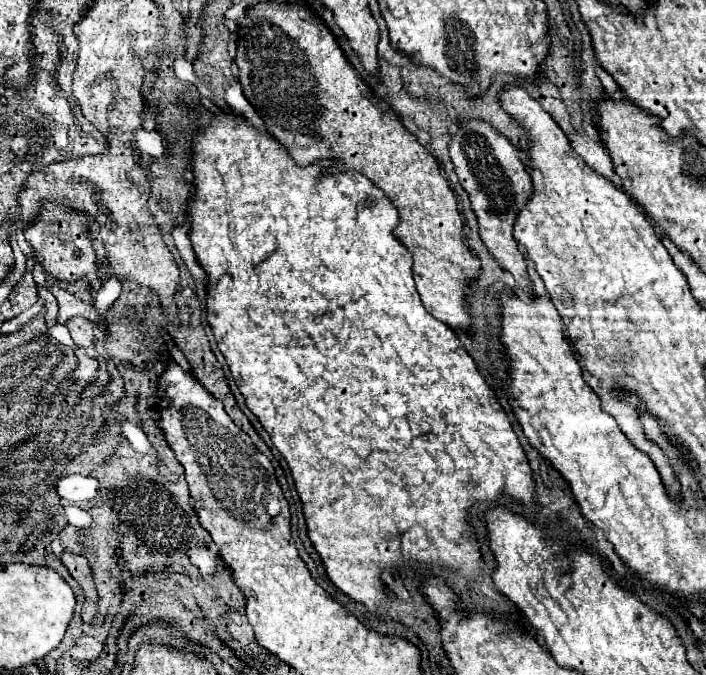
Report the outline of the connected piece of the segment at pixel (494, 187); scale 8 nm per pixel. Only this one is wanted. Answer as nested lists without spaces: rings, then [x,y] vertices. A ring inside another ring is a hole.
[[[468,120],[458,126],[458,132],[450,142],[450,158],[460,184],[470,194],[472,210],[478,216],[480,238],[486,244],[488,252],[494,256],[500,268],[508,270],[516,278],[516,288],[520,296],[528,300],[538,298],[534,290],[534,280],[528,274],[526,258],[520,254],[512,238],[516,214],[520,212],[520,206],[524,206],[524,202],[528,200],[528,194],[532,194],[532,180],[524,170],[526,166],[520,160],[518,150],[486,122]]]

